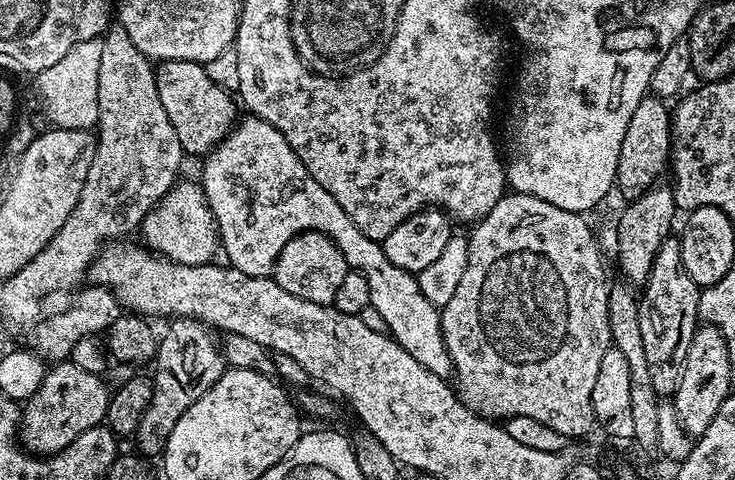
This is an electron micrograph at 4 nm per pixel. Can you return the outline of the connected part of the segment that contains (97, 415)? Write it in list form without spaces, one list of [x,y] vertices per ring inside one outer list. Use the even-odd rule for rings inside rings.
[[[71,362],[53,363],[43,373],[37,392],[23,405],[18,425],[19,443],[37,456],[61,452],[74,442],[74,438],[78,438],[78,434],[86,434],[86,430],[105,423],[109,395],[110,389],[103,375],[82,370]]]

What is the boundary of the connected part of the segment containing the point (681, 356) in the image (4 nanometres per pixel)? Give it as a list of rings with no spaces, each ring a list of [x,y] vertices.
[[[669,238],[662,242],[639,297],[642,347],[646,349],[646,362],[650,378],[654,381],[654,390],[662,398],[675,397],[682,382],[682,370],[686,370],[686,354],[690,351],[690,342],[700,320],[701,291],[694,278],[686,274],[686,266],[682,266],[679,239]]]

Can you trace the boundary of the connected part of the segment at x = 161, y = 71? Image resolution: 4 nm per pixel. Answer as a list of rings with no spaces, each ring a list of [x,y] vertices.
[[[165,60],[154,68],[158,98],[162,98],[166,118],[170,118],[170,126],[174,126],[174,134],[178,134],[178,142],[189,157],[207,156],[227,138],[238,119],[238,104],[233,93],[228,93],[214,77],[208,76],[208,70],[192,60]]]

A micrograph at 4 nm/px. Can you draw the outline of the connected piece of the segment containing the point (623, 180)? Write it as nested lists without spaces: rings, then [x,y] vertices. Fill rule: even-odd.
[[[651,94],[645,95],[642,102],[638,102],[638,110],[630,118],[630,126],[626,126],[626,138],[622,138],[622,150],[618,150],[618,170],[616,171],[615,187],[625,196],[625,201],[638,199],[648,190],[658,184],[659,178],[670,164],[672,154],[672,112],[667,108],[661,97]]]

